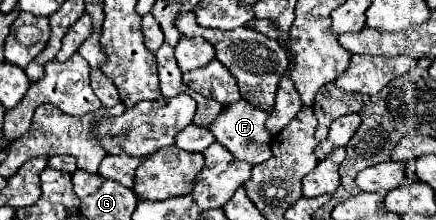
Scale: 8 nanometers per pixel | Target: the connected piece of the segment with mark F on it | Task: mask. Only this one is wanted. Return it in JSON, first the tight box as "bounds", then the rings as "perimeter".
{"bounds":[209,100,271,166],"perimeter":[[[237,100],[229,106],[225,106],[221,110],[221,114],[215,118],[215,122],[209,126],[209,130],[213,132],[213,136],[217,138],[219,144],[223,144],[237,160],[249,162],[251,166],[265,162],[267,158],[271,158],[271,134],[265,128],[265,120],[267,120],[267,112],[251,106],[247,100]]]}

